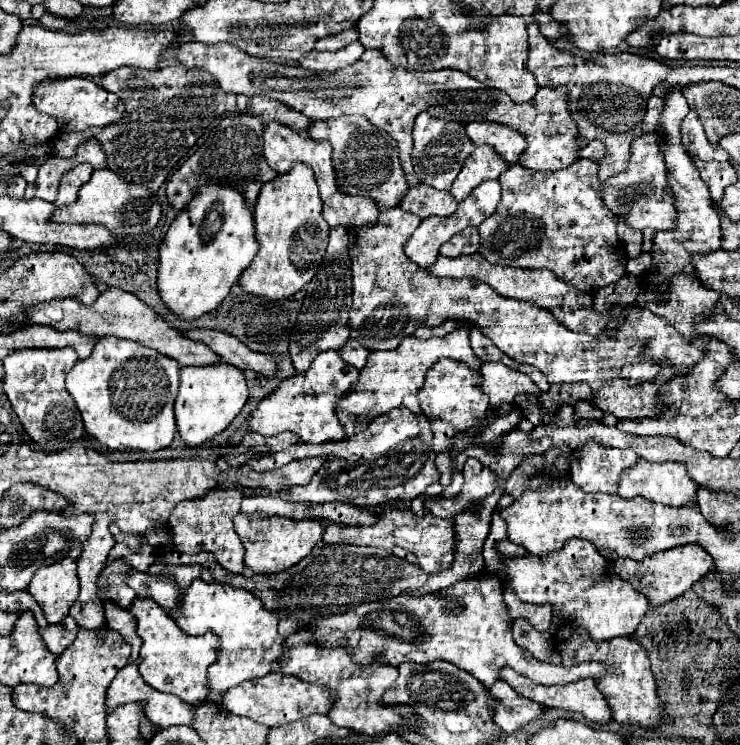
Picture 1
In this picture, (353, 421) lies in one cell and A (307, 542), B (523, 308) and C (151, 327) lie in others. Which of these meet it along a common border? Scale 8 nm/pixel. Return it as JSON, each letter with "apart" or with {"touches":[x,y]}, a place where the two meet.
{"A":"apart","B":{"touches":[393,348]},"C":"apart"}

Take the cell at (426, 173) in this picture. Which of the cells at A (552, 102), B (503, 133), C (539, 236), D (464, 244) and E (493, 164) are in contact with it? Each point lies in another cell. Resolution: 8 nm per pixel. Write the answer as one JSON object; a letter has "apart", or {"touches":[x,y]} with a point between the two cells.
{"A":{"touches":[413,140]},"B":{"touches":[468,136]},"C":"apart","D":"apart","E":{"touches":[461,166]}}

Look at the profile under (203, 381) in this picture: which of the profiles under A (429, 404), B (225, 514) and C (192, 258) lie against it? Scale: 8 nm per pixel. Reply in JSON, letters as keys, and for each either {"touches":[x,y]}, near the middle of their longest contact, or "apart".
{"A":"apart","B":"apart","C":"apart"}

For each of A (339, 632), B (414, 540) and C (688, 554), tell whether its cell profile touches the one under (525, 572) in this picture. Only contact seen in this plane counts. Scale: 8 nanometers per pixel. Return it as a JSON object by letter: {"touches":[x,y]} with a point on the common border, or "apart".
{"A":{"touches":[500,580]},"B":"apart","C":{"touches":[630,584]}}

